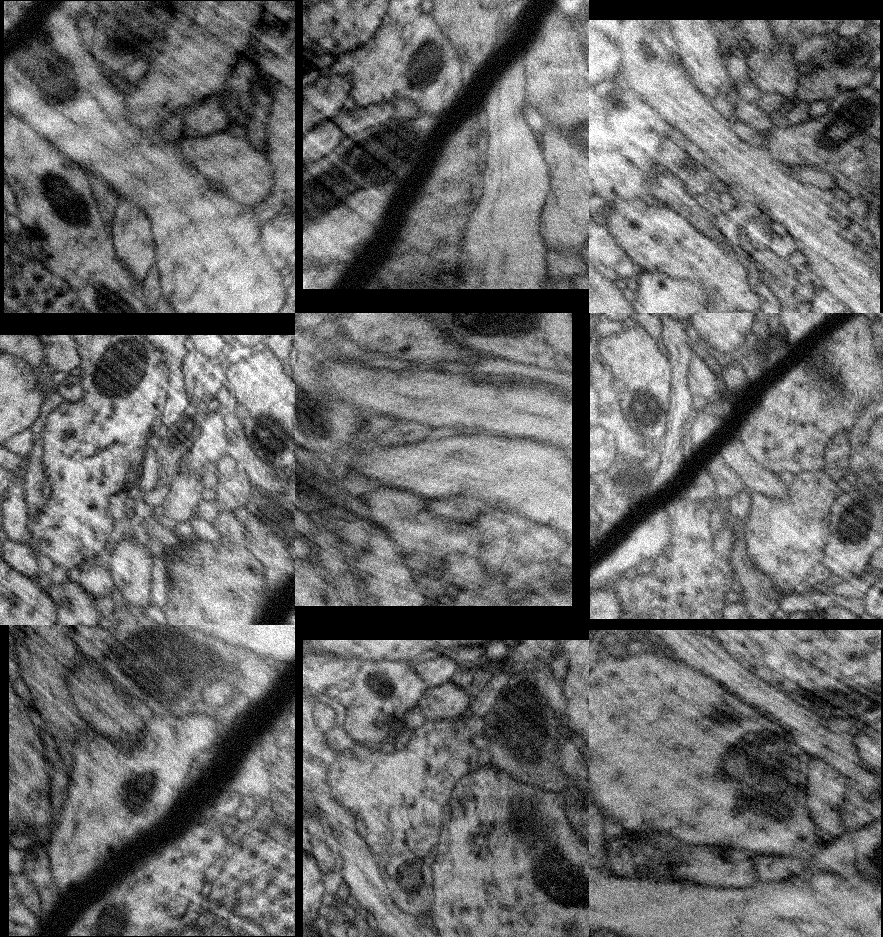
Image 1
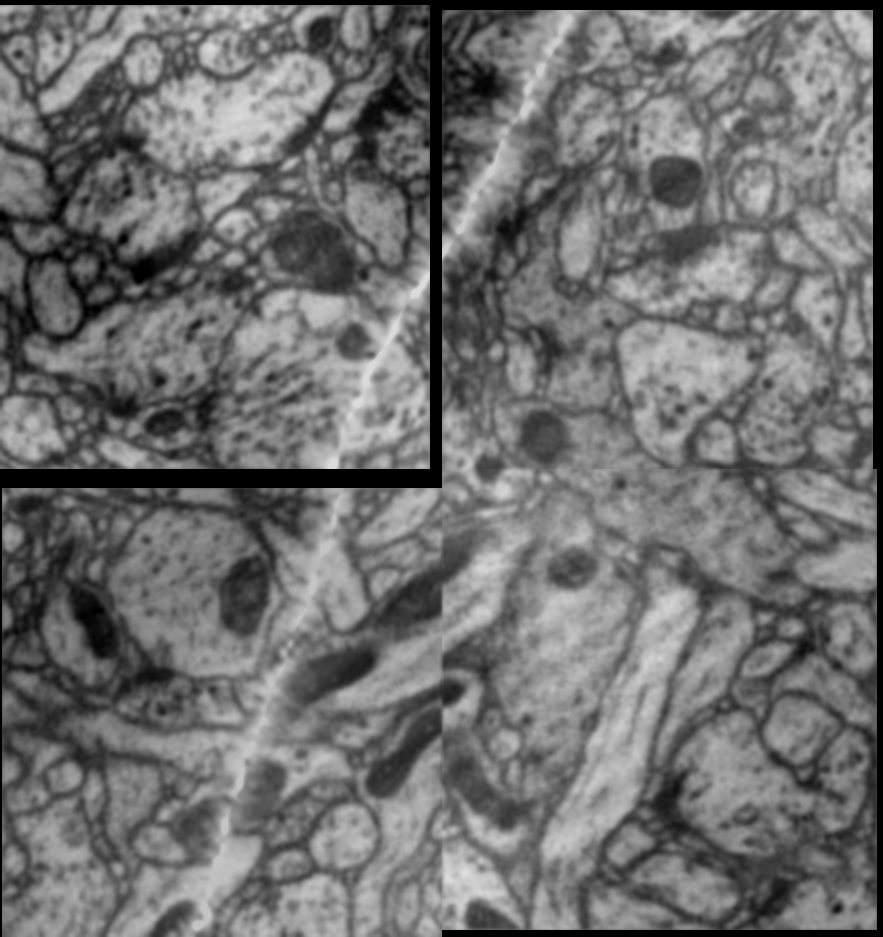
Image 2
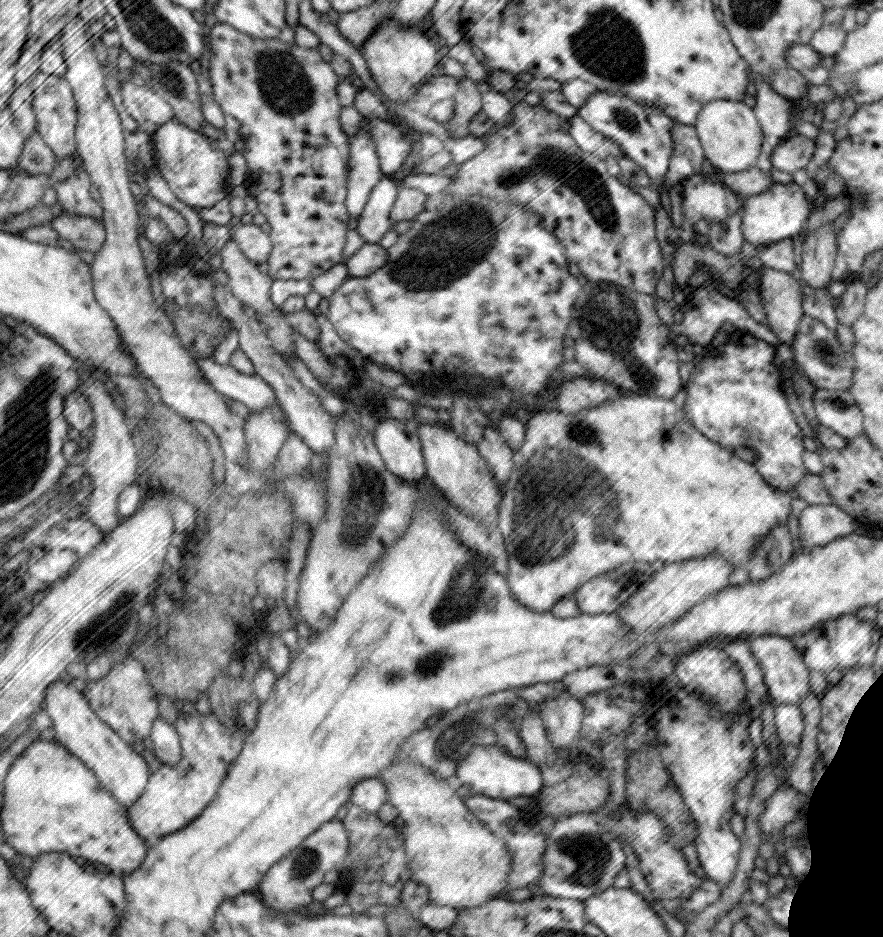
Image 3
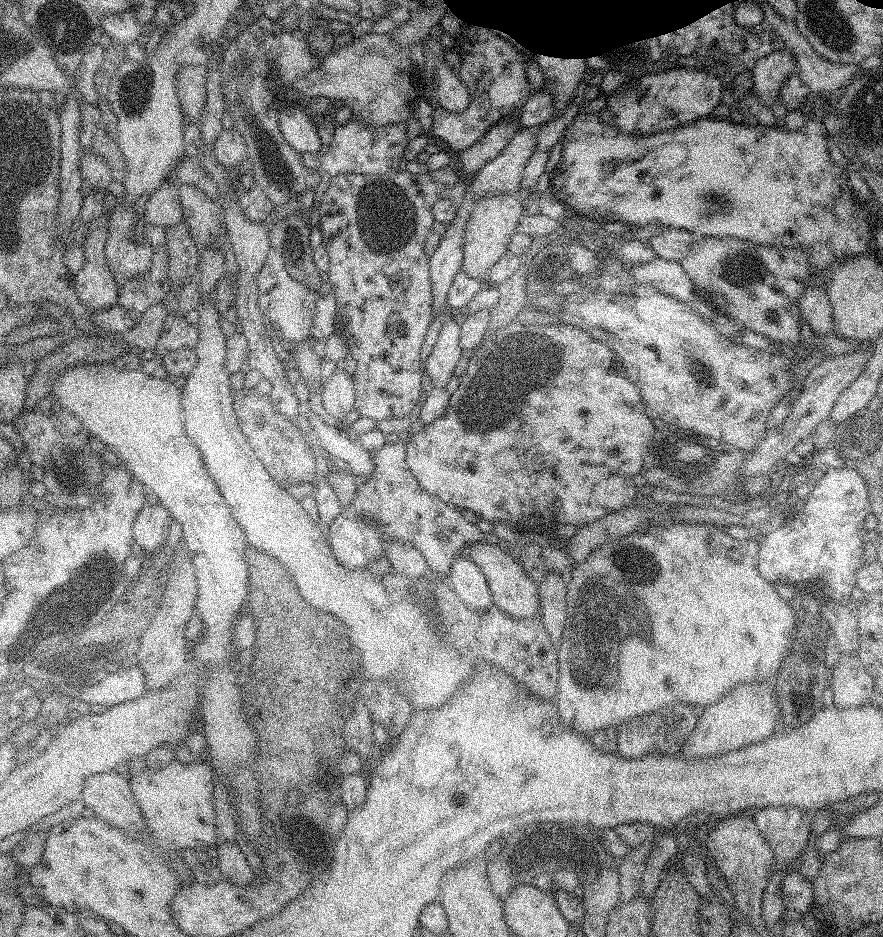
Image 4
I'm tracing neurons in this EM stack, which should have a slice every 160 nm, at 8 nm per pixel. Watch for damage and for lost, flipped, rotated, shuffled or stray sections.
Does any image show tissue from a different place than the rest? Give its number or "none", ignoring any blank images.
none

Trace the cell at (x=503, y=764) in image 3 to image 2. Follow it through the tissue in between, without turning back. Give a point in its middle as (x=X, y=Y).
(x=345, y=838)

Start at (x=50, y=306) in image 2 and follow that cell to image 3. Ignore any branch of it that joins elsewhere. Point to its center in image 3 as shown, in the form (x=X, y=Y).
(x=728, y=132)

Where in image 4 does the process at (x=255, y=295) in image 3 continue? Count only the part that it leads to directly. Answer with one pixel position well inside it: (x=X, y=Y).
(x=306, y=361)

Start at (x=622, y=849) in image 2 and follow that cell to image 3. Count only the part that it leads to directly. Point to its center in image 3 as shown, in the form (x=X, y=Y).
(x=166, y=746)

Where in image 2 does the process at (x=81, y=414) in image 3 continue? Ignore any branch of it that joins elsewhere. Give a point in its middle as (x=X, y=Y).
(x=717, y=445)

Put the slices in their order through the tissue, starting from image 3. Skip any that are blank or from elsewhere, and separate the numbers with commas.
3, 4, 1, 2

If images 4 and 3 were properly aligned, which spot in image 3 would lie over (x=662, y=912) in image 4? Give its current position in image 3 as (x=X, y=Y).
(x=643, y=754)

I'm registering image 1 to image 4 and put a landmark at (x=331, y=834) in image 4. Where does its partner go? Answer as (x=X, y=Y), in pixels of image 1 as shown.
(x=97, y=21)

